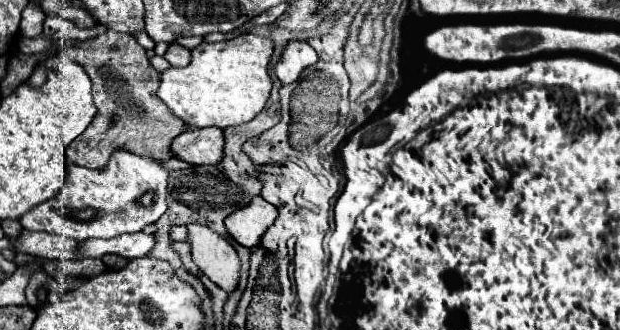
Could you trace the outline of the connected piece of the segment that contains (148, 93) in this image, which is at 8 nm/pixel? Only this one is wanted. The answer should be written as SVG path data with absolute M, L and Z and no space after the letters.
M109 29L103 35L87 39L65 51L73 61L81 63L91 77L93 99L95 107L99 109L87 131L69 145L67 159L89 169L105 167L109 157L119 149L127 149L135 155L151 157L155 161L171 159L171 141L179 133L187 131L187 125L173 115L163 101L159 101L157 87L161 83L161 73L153 69L145 49L137 43L137 39Z

